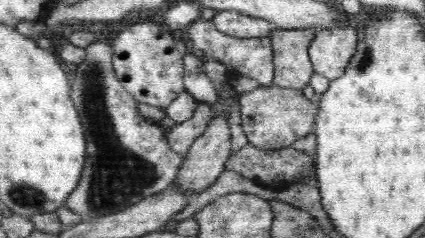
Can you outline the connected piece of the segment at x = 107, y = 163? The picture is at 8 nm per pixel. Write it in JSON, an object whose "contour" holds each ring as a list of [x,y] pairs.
{"contour":[[[99,40],[86,46],[86,62],[77,65],[76,78],[70,82],[71,101],[82,122],[83,133],[86,135],[86,158],[82,177],[79,184],[65,202],[66,207],[80,215],[83,222],[114,214],[129,206],[135,205],[143,198],[151,197],[174,183],[178,170],[184,162],[184,155],[180,155],[170,148],[165,137],[165,131],[152,128],[148,120],[138,111],[138,101],[124,89],[121,81],[116,77],[113,64],[113,48],[108,40]]]}

